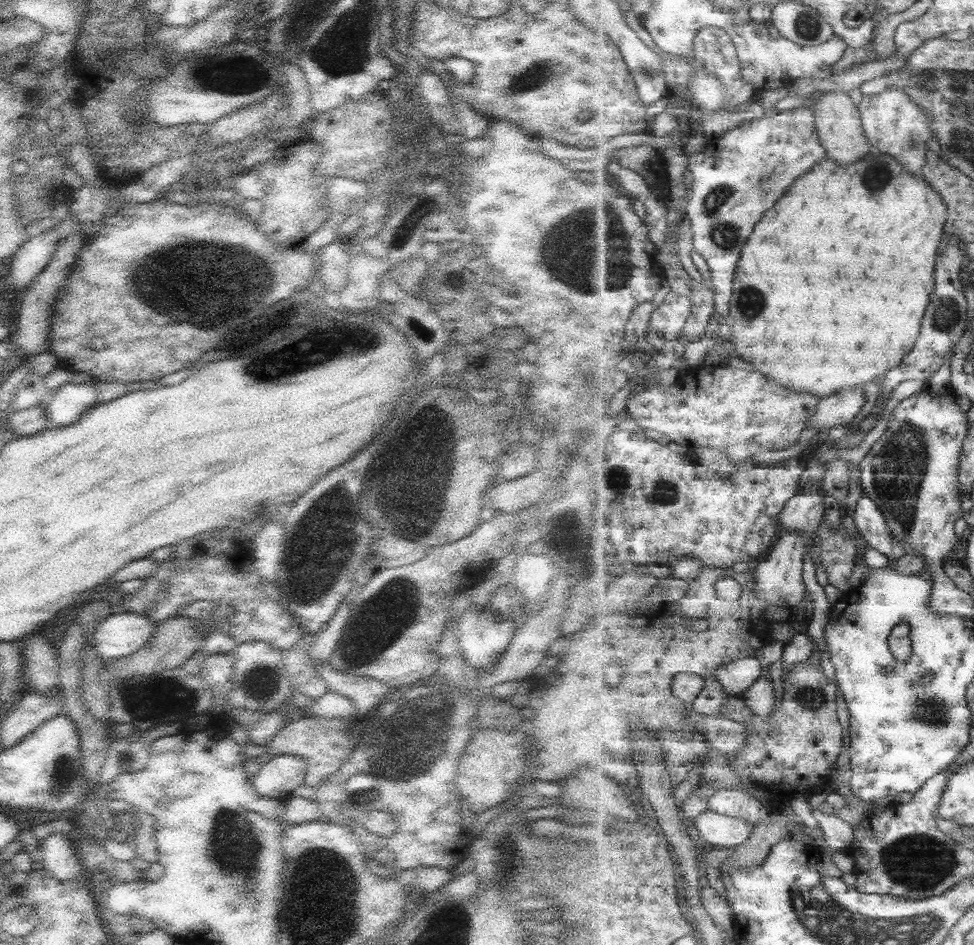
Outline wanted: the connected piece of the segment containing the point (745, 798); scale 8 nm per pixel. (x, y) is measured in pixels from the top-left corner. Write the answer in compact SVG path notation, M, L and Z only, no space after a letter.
M741 788L720 789L708 800L708 808L711 812L750 820L754 825L768 817L764 802Z

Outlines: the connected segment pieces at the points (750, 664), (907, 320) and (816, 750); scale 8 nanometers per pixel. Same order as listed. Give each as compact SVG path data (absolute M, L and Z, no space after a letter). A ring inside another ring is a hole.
M748 657L725 664L717 671L717 680L730 695L743 696L762 674L762 661Z
M872 148L872 154L866 156L864 160L856 162L854 166L842 166L838 164L838 160L830 158L829 156L826 160L822 160L820 164L817 164L818 168L814 168L814 172L810 172L810 176L802 176L802 180L790 190L790 196L782 198L780 204L770 210L770 214L766 216L766 220L762 220L762 224L758 226L758 232L754 232L754 236L750 238L750 244L746 244L744 248L744 256L742 256L742 262L739 264L738 273L736 280L736 286L734 286L734 300L732 300L732 318L736 320L736 324L731 326L732 332L729 342L732 342L736 346L736 354L740 354L741 358L756 364L756 370L764 372L766 376L770 376L770 380L794 390L794 392L806 392L806 394L814 394L814 396L820 399L826 399L834 394L839 394L841 391L846 391L847 389L854 389L858 386L865 386L869 383L876 381L880 376L884 376L886 372L890 372L892 368L900 366L904 362L906 356L912 352L916 346L917 340L921 338L921 331L923 326L923 321L925 320L925 314L927 313L928 307L933 303L934 292L937 291L937 267L936 260L940 256L940 246L942 246L942 240L944 240L944 230L946 230L946 225L950 218L950 206L946 204L946 200L942 198L942 194L934 188L932 184L926 178L923 178L922 174L910 172L908 168L900 160L896 160L894 156L890 154L876 154L876 150Z
M800 663L794 667L794 671L783 677L785 694L780 704L776 704L776 710L766 719L758 713L750 723L746 723L747 744L737 756L729 756L729 766L734 770L746 784L752 787L762 788L771 792L772 802L777 809L785 805L790 806L793 797L804 798L810 801L816 793L822 792L828 786L828 780L832 775L834 765L838 762L842 748L844 748L844 726L838 718L838 696L839 685L832 683L830 678L824 674L821 665ZM798 781L799 786L791 790L791 783Z

